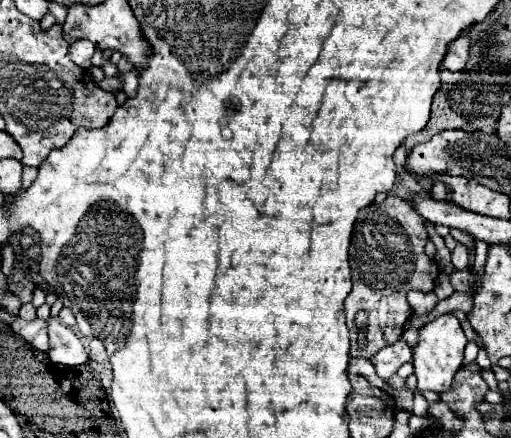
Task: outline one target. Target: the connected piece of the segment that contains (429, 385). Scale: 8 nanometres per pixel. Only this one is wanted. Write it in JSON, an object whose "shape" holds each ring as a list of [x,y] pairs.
{"shape":[[[446,313],[434,321],[430,321],[428,325],[424,325],[420,329],[420,339],[418,345],[414,347],[414,373],[418,377],[418,387],[420,389],[430,389],[436,393],[444,393],[448,391],[456,371],[462,367],[462,359],[464,359],[464,347],[466,347],[468,339],[460,327],[460,321]]]}

